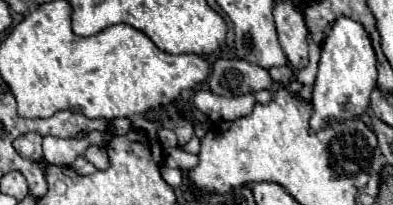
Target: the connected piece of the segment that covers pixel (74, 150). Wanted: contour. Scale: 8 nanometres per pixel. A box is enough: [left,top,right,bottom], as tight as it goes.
[43,131,102,166]

